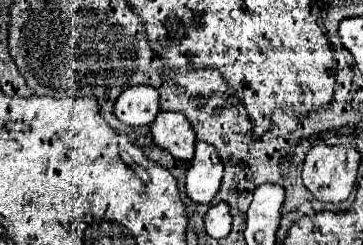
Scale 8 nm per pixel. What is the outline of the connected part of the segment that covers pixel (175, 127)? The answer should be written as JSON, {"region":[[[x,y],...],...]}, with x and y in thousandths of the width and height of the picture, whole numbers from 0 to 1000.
{"region":[[[446,453],[424,510],[413,510],[424,584],[441,608],[457,608],[468,633],[479,633],[496,657],[523,657],[534,641],[534,592],[540,551],[529,535],[523,494],[501,461],[463,461]]]}

